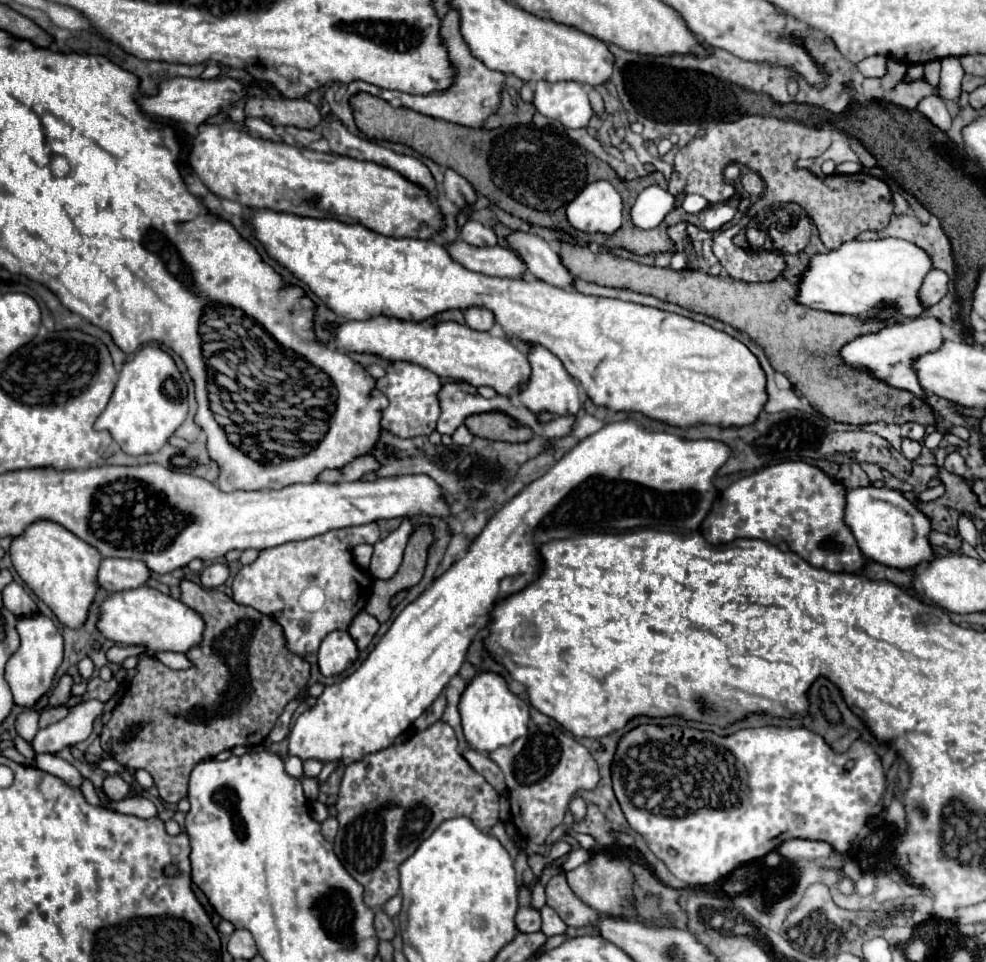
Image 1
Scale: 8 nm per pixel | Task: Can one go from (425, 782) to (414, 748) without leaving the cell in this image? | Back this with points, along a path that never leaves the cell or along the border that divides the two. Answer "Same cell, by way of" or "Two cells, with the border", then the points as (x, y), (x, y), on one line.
Same cell, by way of (430, 761)

